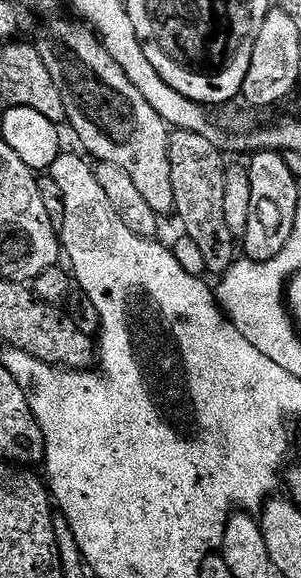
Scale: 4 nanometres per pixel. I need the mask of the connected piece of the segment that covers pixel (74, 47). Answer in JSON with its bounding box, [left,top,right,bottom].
[37,21,174,214]

